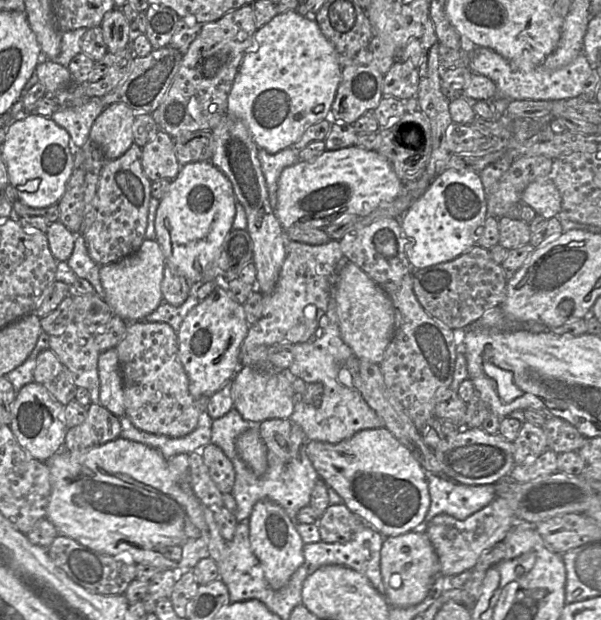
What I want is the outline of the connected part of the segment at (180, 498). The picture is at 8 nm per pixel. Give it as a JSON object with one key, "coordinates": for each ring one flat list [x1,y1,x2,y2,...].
{"coordinates":[[119,437,88,451,70,452,62,449,45,463,49,467,51,481,51,494,47,507,46,519,53,523,58,530,59,535,72,538,91,550,114,557,122,557,124,559,132,560,137,565,147,563,163,570,178,571,179,577,180,575,193,570,202,558,209,557,206,544,206,525,202,512,203,504,193,493,191,485,188,483,179,483,173,479,173,475,169,470,168,460,156,449]]}

